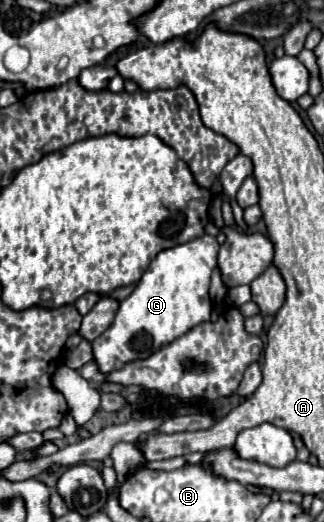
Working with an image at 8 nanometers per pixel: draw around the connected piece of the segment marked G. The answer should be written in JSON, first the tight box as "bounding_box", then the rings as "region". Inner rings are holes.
{"bounding_box":[92,235,218,369],"region":[[[202,235],[184,245],[164,249],[152,259],[150,271],[142,275],[134,291],[120,303],[112,325],[92,341],[100,369],[116,369],[124,361],[144,359],[162,343],[170,343],[210,319],[212,303],[208,299],[208,285],[216,267],[218,249],[216,237]]]}

